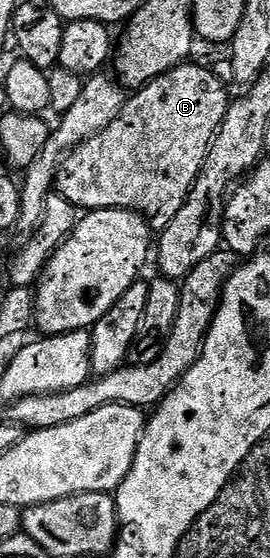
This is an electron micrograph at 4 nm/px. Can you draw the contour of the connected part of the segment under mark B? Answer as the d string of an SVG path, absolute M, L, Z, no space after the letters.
M184 64L157 76L138 87L126 99L121 112L101 132L94 134L80 146L72 148L55 172L54 189L69 204L83 212L93 210L130 210L142 216L152 231L161 232L181 212L197 176L207 159L215 133L225 120L229 105L223 82L203 66Z

